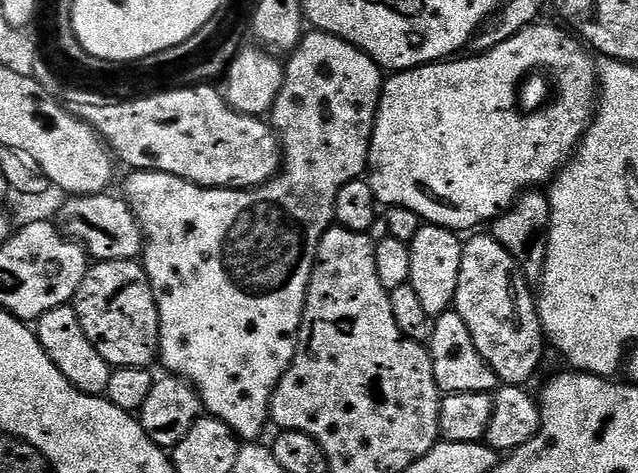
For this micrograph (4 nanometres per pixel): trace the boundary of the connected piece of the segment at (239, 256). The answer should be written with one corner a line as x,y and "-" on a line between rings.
321,30
306,33
296,50
288,55
285,66
285,83
279,92
277,102
271,111
271,125
279,135
283,165
276,178
256,188
214,188
197,186
179,176
164,174
158,170
139,170
130,173
125,182
123,197
133,210
137,223
145,233
143,265
151,280
155,300
159,308
159,362
165,365
170,375
185,379
201,396
204,413
218,418
227,428
231,428
238,439
245,444
253,444
270,425
269,405
273,399
279,380
293,363
297,351
297,334
301,330
301,317
305,307
305,293
311,280
313,265
317,259
317,249
321,237
334,225
335,200
343,184
358,181
366,173
369,164
369,142
373,139
373,123
377,121
377,105
381,103
383,71
350,42
325,34

